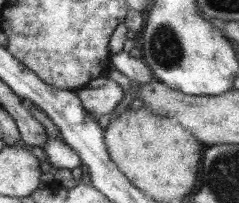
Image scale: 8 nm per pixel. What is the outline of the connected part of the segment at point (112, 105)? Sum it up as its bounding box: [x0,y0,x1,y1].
[75,78,126,120]

